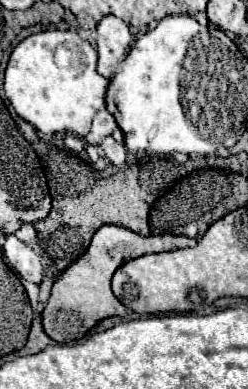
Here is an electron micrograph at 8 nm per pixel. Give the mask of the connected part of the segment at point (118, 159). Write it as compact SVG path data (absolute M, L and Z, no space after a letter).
M108 136L108 138L104 138L100 146L102 146L104 154L110 158L110 162L112 162L114 166L118 166L118 168L120 168L120 166L126 162L126 148L124 148L122 144L114 142L110 136Z

